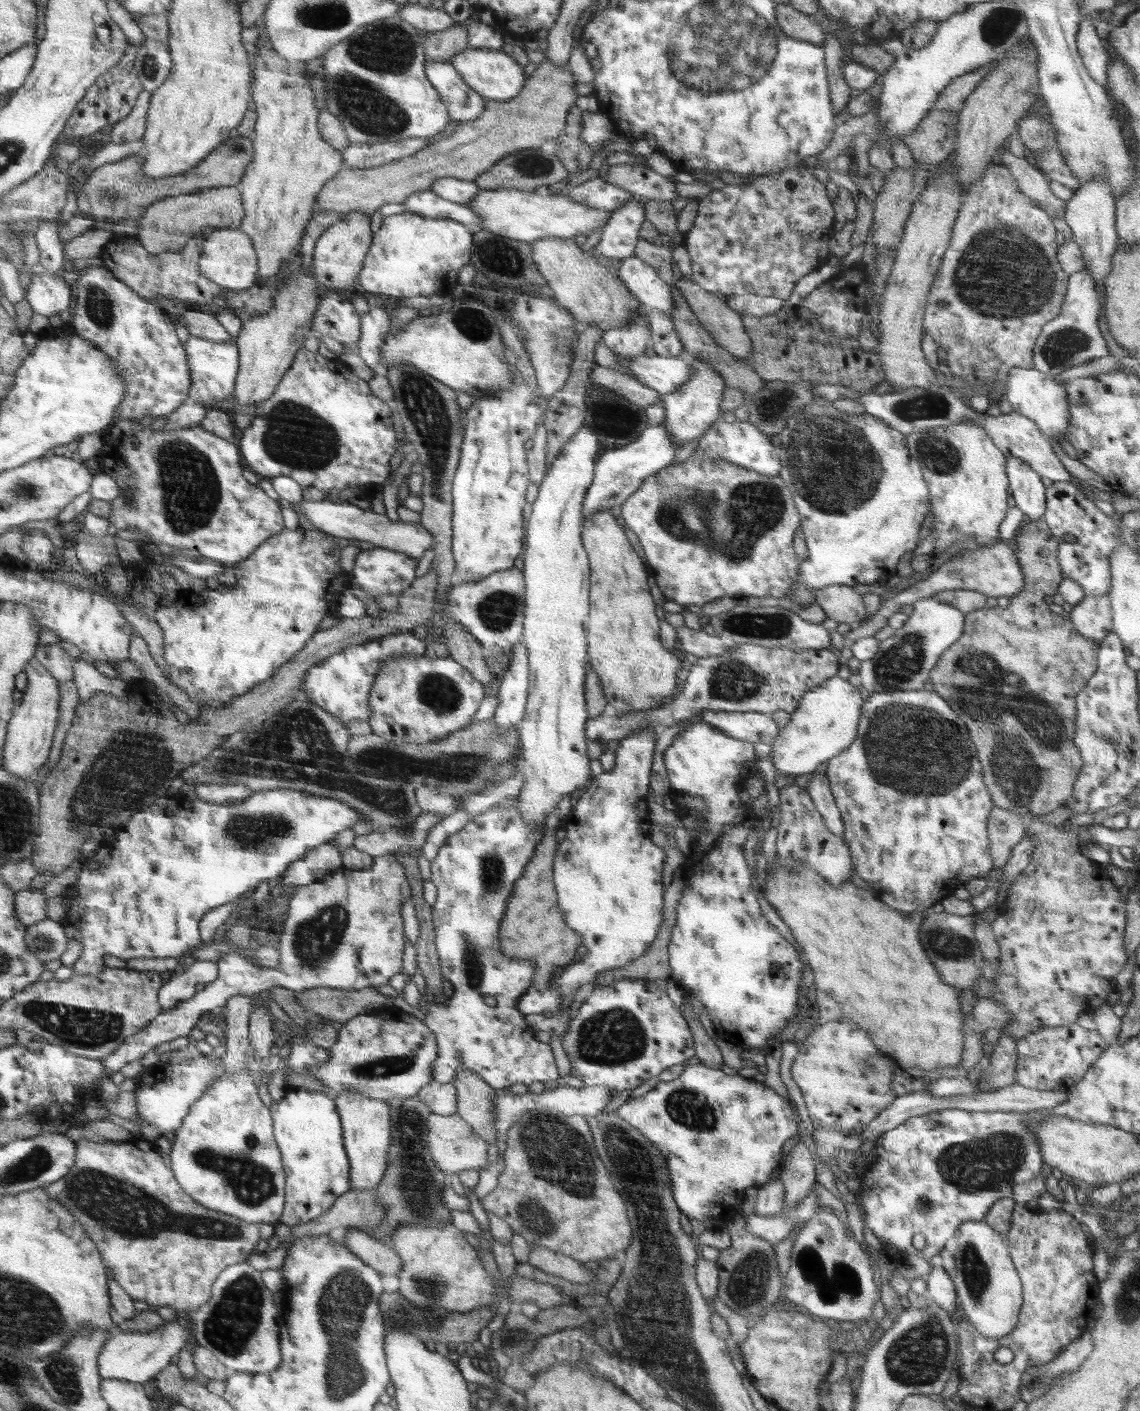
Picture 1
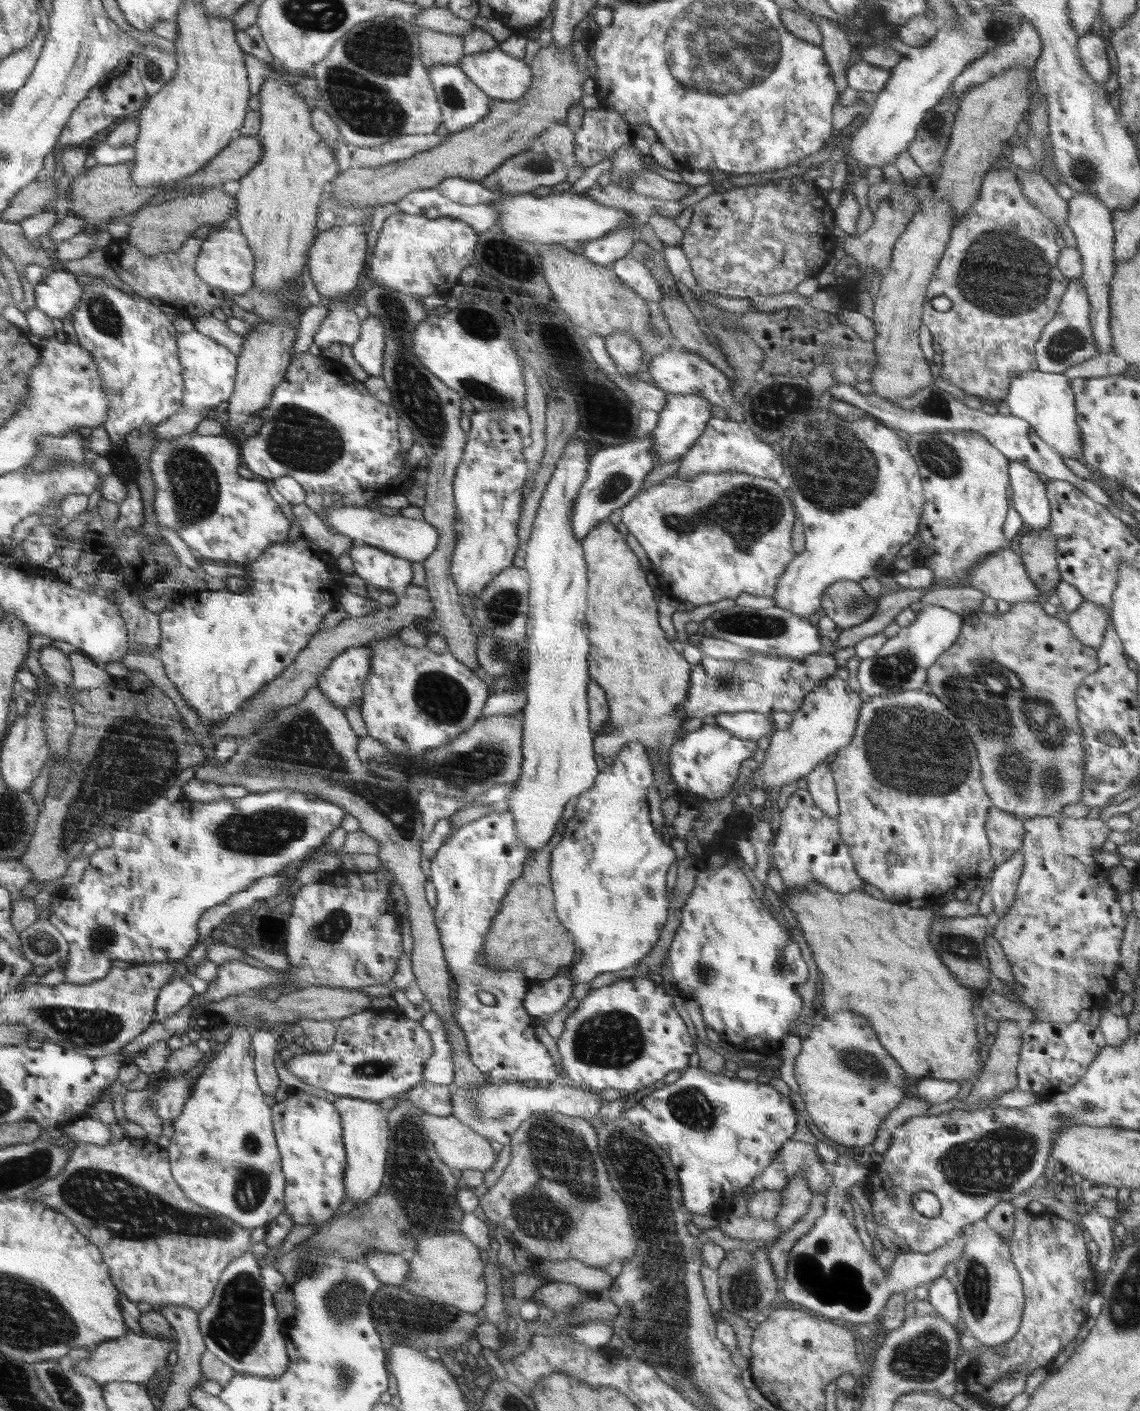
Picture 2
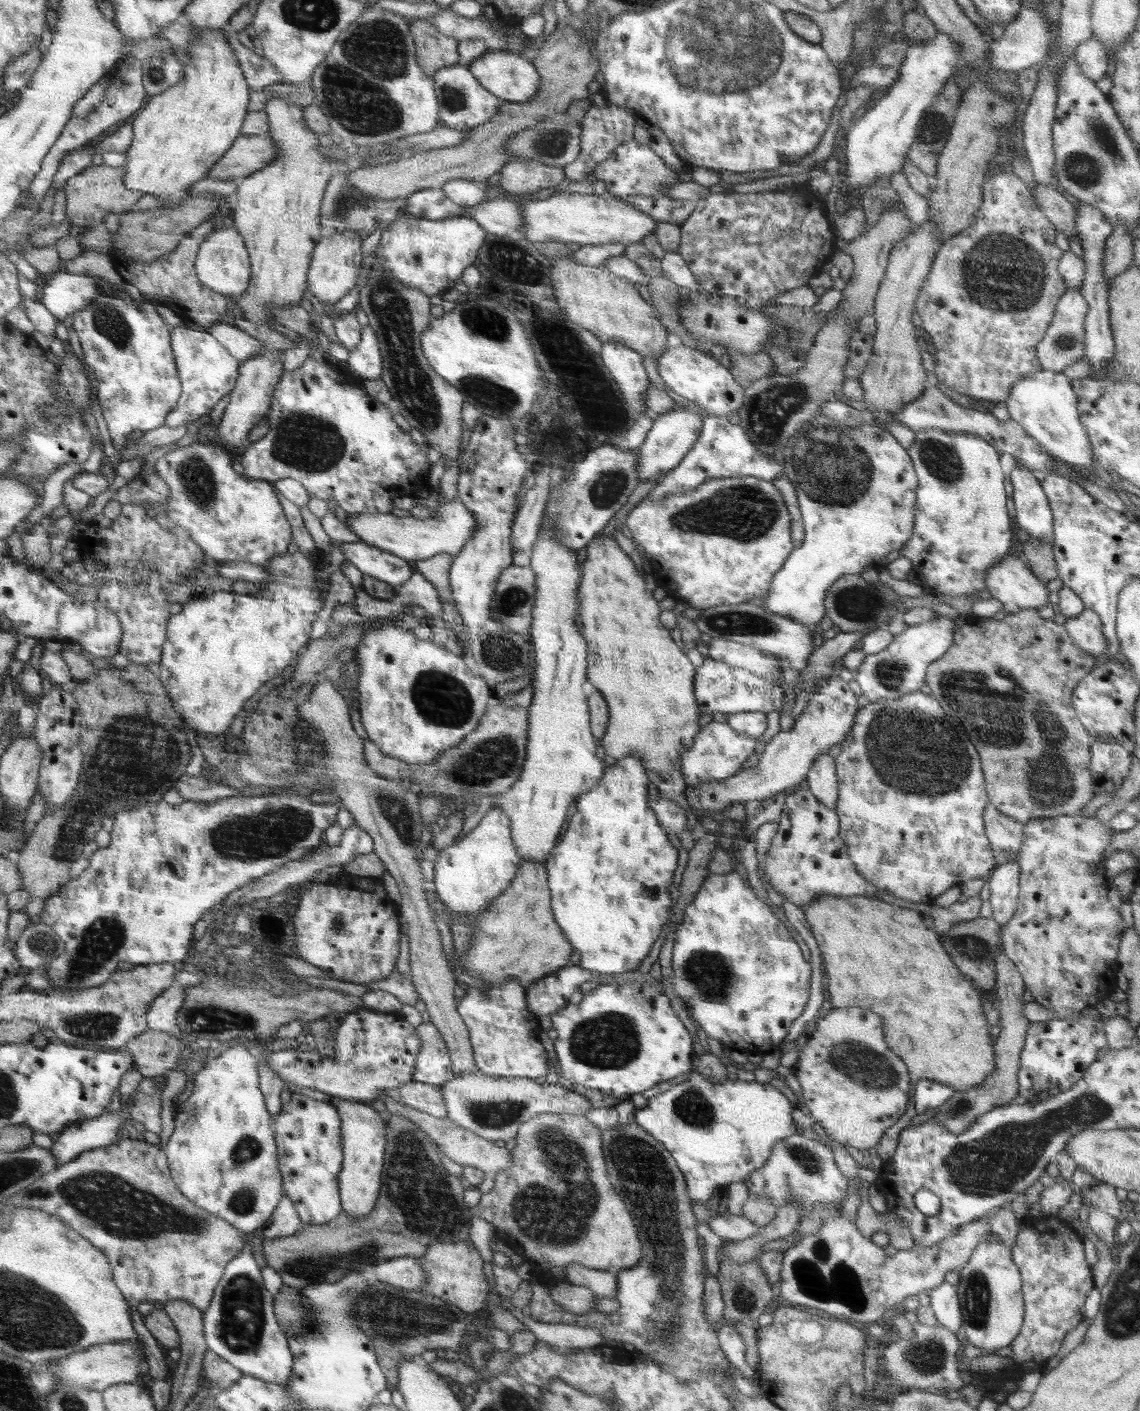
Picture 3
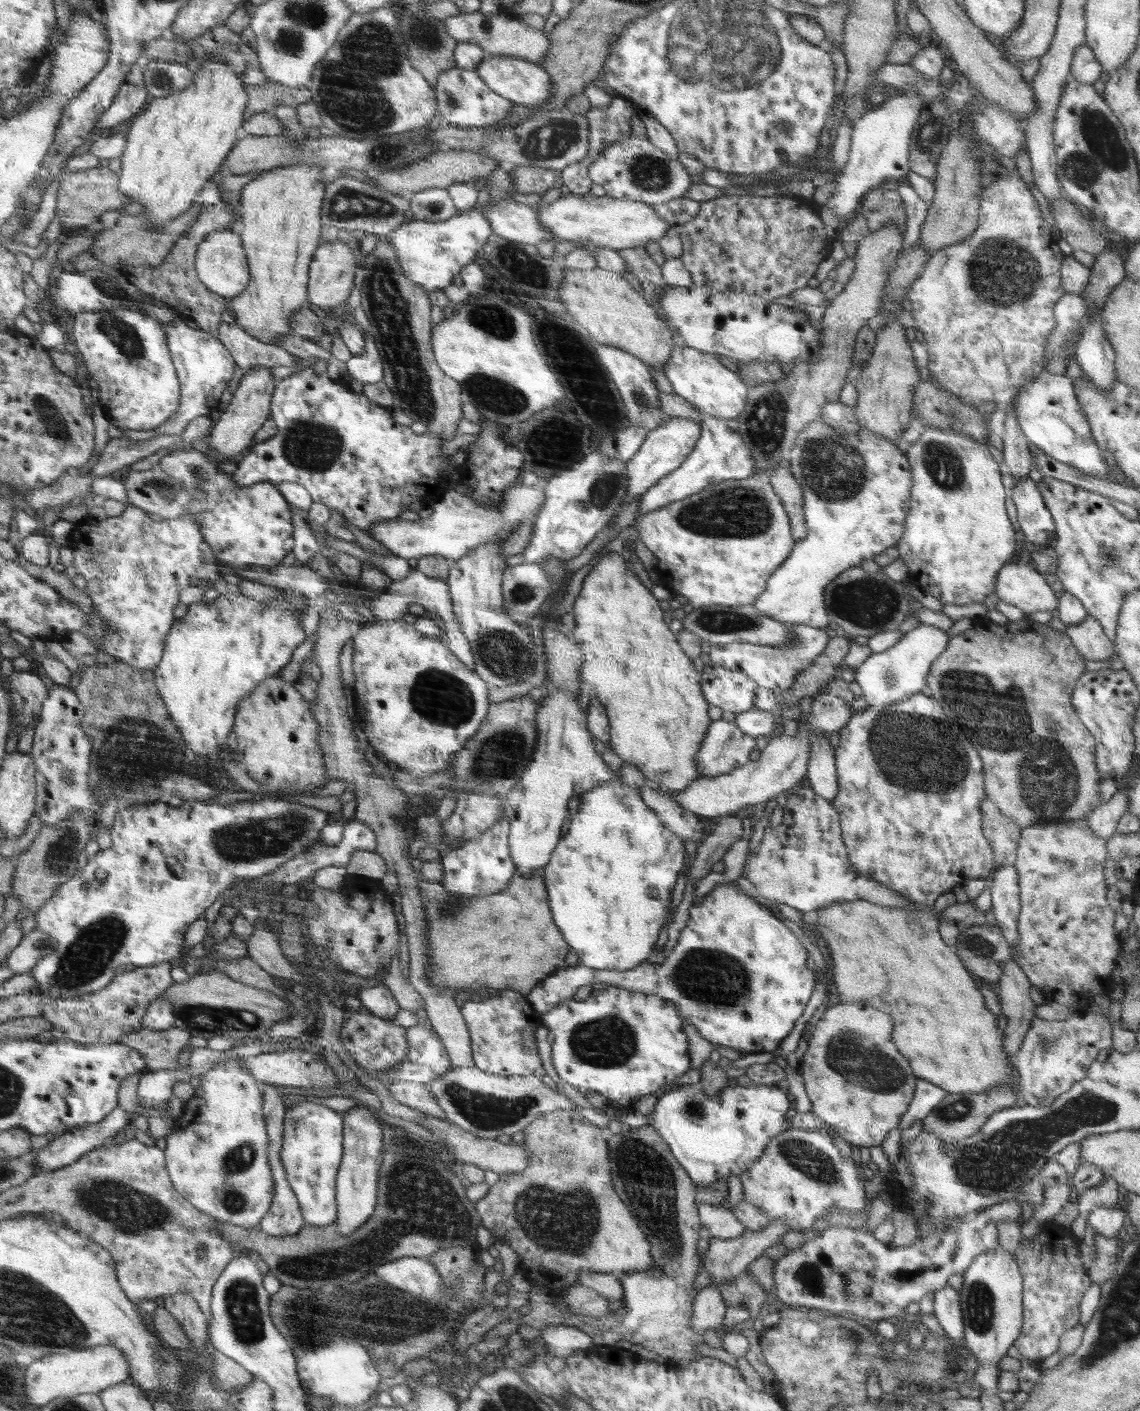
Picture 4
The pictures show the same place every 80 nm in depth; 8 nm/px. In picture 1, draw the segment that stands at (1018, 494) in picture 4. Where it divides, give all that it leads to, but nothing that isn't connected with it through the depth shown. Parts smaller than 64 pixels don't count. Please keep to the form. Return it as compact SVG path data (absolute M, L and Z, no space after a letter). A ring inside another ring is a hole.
M1007 458L1006 474L1016 508L1022 510L1026 519L1043 518L1046 510L1045 490L1041 476L1018 458Z

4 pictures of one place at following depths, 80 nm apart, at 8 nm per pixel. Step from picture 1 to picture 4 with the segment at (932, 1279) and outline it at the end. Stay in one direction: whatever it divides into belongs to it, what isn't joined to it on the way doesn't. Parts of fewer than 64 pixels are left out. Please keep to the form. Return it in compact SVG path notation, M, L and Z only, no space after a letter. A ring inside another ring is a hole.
M949 1285L934 1292L934 1315L946 1335L956 1343L964 1337L964 1320L960 1303L960 1292Z

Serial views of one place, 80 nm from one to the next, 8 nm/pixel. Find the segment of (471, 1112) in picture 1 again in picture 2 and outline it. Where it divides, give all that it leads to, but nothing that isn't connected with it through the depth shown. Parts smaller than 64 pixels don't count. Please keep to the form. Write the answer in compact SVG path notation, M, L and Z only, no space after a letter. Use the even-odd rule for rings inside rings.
M316 686L310 687L300 702L283 708L279 711L278 718L269 722L269 725L259 733L247 735L245 743L236 749L236 753L230 756L225 764L219 765L214 753L207 755L206 760L195 767L194 777L206 782L216 782L216 784L242 785L250 793L268 792L280 789L295 789L305 795L312 791L319 799L332 801L333 804L340 805L345 813L351 814L360 823L360 831L372 836L378 843L377 856L381 865L394 874L398 886L403 890L407 898L407 918L411 924L413 949L412 949L412 970L415 976L413 984L419 986L426 1000L432 1004L432 1013L439 1012L441 1019L445 1022L448 1038L452 1044L455 1082L454 1086L484 1085L487 1080L483 1072L471 1063L469 1048L465 1034L453 1017L455 1003L450 999L450 987L448 984L453 981L450 976L442 942L440 941L440 931L435 925L433 909L428 905L424 893L424 885L429 880L421 870L420 862L422 858L423 823L420 818L417 799L419 789L411 786L402 786L392 780L380 778L371 773L370 769L363 764L358 755L359 736L352 731L346 719L344 710L340 710L327 696Z

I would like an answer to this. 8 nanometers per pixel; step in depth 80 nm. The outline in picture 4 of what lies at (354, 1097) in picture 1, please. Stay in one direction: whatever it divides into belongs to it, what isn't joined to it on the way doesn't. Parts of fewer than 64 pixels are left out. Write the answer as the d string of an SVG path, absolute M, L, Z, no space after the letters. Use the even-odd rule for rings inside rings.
M355 1106L343 1115L343 1158L339 1167L336 1184L337 1220L339 1233L349 1235L367 1223L374 1214L376 1186L379 1186L380 1154L382 1154L382 1126L366 1107Z

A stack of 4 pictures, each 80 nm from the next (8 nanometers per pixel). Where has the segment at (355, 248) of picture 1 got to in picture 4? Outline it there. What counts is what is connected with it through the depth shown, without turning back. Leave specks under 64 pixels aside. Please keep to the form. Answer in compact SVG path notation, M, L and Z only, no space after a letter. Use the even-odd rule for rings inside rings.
M323 242L310 266L308 301L318 306L319 310L342 304L352 292L354 270L356 256L348 243Z

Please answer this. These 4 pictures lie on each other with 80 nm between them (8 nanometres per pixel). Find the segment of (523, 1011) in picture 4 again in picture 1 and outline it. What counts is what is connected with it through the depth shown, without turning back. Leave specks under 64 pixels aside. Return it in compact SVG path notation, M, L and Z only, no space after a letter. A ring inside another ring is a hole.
M511 803L501 806L494 806L487 812L480 816L470 818L468 824L452 834L444 845L438 849L436 858L431 862L432 876L430 878L431 884L434 884L438 890L437 901L434 902L433 908L433 927L434 933L436 933L435 944L439 960L439 967L444 979L449 980L452 985L453 993L451 993L450 1001L447 1007L442 1007L437 1004L433 1004L428 1010L428 1016L424 1019L426 1026L430 1027L430 1030L434 1033L437 1044L437 1057L432 1065L432 1081L440 1083L453 1083L458 1075L459 1066L465 1066L472 1069L474 1072L478 1072L480 1077L487 1082L493 1089L508 1088L514 1084L523 1084L529 1086L534 1082L548 1082L550 1080L556 1080L558 1078L558 1070L556 1070L556 1064L554 1064L554 1056L548 1048L548 1044L540 1044L536 1038L534 1038L534 1031L530 1032L530 1025L527 1024L526 1014L518 1007L519 1000L522 996L530 990L532 987L532 977L535 976L535 968L528 959L517 959L508 956L503 950L500 950L500 922L503 922L503 916L506 914L507 903L510 902L511 894L515 888L515 882L518 881L523 873L526 871L534 858L534 854L538 845L542 842L543 836L540 832L536 832L536 829L528 828L526 821L523 819L519 810ZM488 996L494 996L498 1001L498 1004L492 1006L488 1004Z

